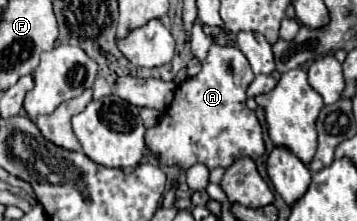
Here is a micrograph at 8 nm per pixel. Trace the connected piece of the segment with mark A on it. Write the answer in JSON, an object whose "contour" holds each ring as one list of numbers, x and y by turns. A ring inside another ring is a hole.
{"contour":[[213,44,202,62,202,70,184,80,176,92,174,100,168,106,168,110,162,114,160,122,146,130,146,150,157,160,166,166,192,166,192,164,203,163,210,171,214,168,230,168,238,158,252,158,256,160,266,152,264,148,264,134,262,126,256,118,256,114,246,106,246,88,254,80,252,68,246,60,246,56,235,46,218,46]]}

